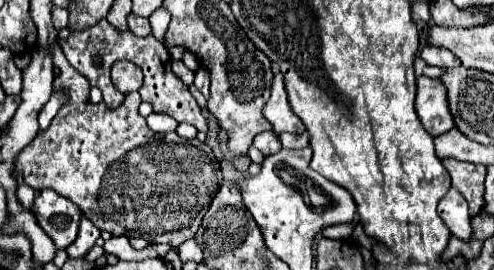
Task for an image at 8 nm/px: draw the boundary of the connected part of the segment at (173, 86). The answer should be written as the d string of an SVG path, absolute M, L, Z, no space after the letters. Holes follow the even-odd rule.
M102 19L100 23L96 23L94 27L90 29L84 29L84 31L76 31L76 33L70 33L68 41L60 41L62 49L64 49L64 55L66 59L70 61L72 67L76 67L86 79L90 85L98 87L102 91L102 97L104 97L104 103L110 107L110 109L116 109L122 101L124 101L124 93L120 93L112 83L110 83L110 67L116 63L116 61L132 61L136 65L142 67L144 71L144 85L140 89L140 95L142 95L142 101L150 103L154 107L156 113L164 113L164 115L170 115L174 117L178 123L190 123L194 125L198 131L204 131L208 133L208 121L206 117L202 115L202 109L200 105L196 103L196 99L192 97L192 93L188 91L188 87L172 73L172 59L170 59L170 53L168 49L162 45L162 41L158 41L154 35L148 35L148 37L136 37L132 31L118 31L116 27L112 27L106 19ZM94 57L102 57L102 65L98 67L94 63Z

